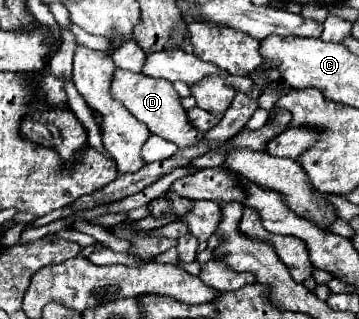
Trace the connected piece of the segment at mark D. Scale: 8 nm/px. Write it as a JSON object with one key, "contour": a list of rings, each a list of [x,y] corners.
{"contour":[[[116,68],[116,74],[112,76],[112,98],[122,102],[142,124],[148,126],[152,134],[174,142],[178,148],[194,146],[200,138],[204,138],[204,134],[194,130],[192,124],[188,122],[186,110],[180,106],[180,96],[174,90],[172,82],[168,80],[148,78],[146,74],[136,74],[130,70]]]}

